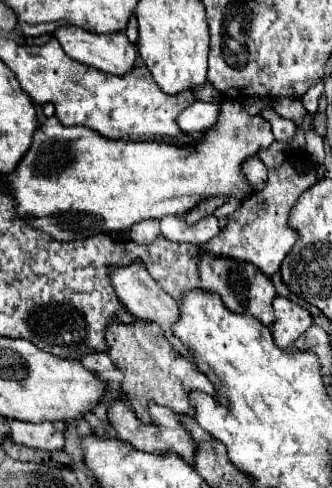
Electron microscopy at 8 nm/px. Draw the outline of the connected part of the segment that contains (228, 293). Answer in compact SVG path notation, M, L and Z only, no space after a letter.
M201 251L199 253L199 279L201 279L201 287L207 291L215 291L231 311L253 315L267 327L273 323L275 317L273 317L271 303L275 297L275 287L271 279L259 271L259 267L237 261L237 259L227 259L225 255L209 255L207 251Z

